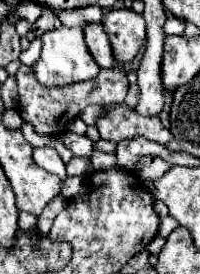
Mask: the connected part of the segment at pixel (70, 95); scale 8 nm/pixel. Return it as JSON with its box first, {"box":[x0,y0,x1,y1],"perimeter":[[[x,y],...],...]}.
{"box":[17,65,129,135],"perimeter":[[[21,65],[17,71],[17,85],[19,85],[19,113],[23,121],[33,125],[35,133],[39,135],[61,135],[67,125],[87,107],[87,105],[113,105],[113,103],[123,103],[129,81],[125,71],[119,69],[101,69],[97,79],[81,81],[81,83],[71,83],[63,87],[45,87],[41,85],[33,69],[27,65]]]}

